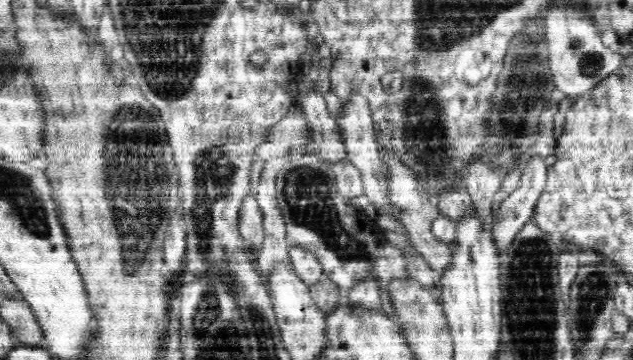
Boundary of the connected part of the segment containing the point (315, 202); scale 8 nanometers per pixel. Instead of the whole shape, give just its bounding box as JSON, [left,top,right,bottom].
[276,152,409,318]

